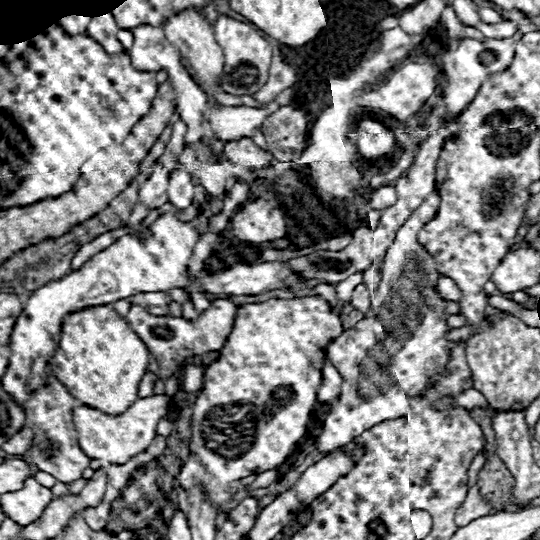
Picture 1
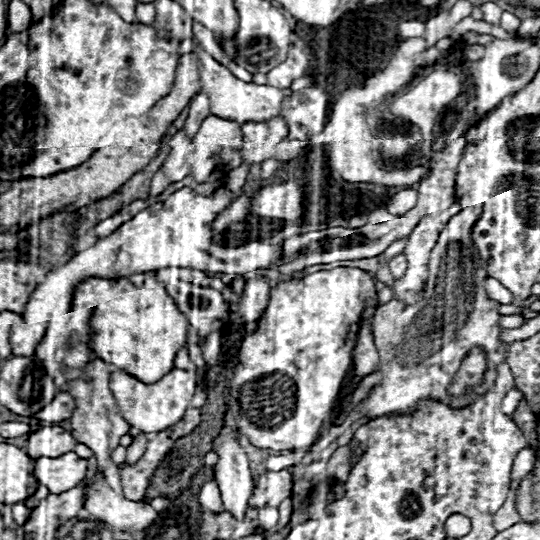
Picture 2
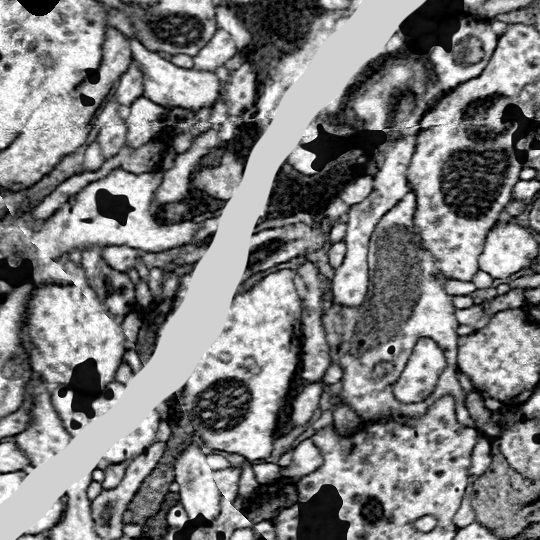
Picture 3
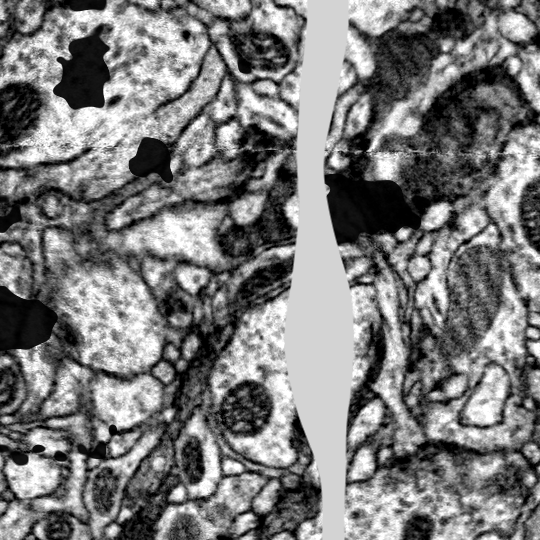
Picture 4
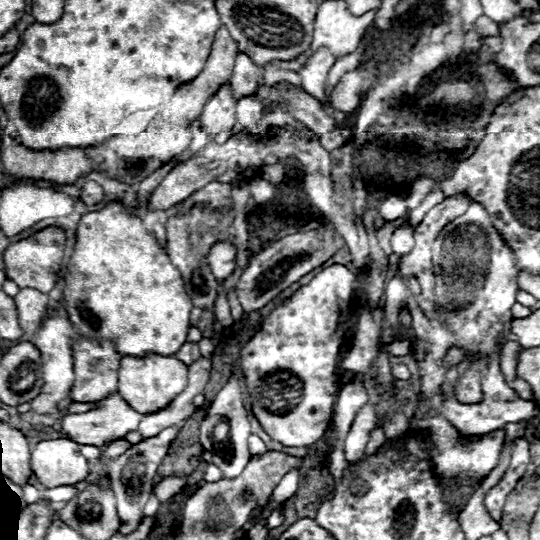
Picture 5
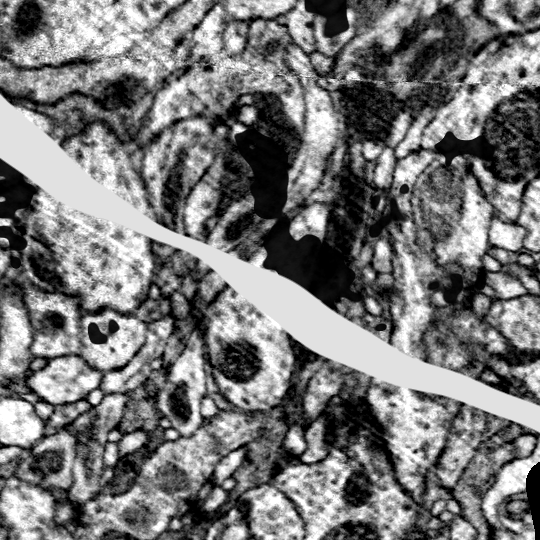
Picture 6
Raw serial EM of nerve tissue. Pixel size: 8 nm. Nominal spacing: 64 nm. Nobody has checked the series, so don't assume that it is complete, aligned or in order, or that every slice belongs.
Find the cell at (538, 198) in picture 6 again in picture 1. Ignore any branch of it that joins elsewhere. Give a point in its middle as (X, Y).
(522, 268)

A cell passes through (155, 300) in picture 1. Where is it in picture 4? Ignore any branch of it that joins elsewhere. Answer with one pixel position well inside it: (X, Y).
(194, 279)

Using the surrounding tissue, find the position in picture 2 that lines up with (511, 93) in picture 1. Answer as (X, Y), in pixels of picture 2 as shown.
(534, 101)

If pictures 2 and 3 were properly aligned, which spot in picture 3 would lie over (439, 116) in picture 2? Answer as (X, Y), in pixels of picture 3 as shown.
(396, 106)

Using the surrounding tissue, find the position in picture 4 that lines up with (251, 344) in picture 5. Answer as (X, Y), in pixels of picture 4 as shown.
(223, 360)

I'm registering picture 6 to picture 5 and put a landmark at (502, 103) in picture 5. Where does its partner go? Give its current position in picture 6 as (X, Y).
(480, 54)

